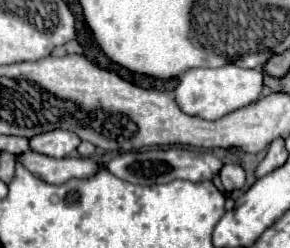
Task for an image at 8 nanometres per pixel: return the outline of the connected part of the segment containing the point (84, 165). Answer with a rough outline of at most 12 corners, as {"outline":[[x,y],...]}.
{"outline":[[26,152],[18,158],[36,178],[64,184],[106,168],[92,158]]}

